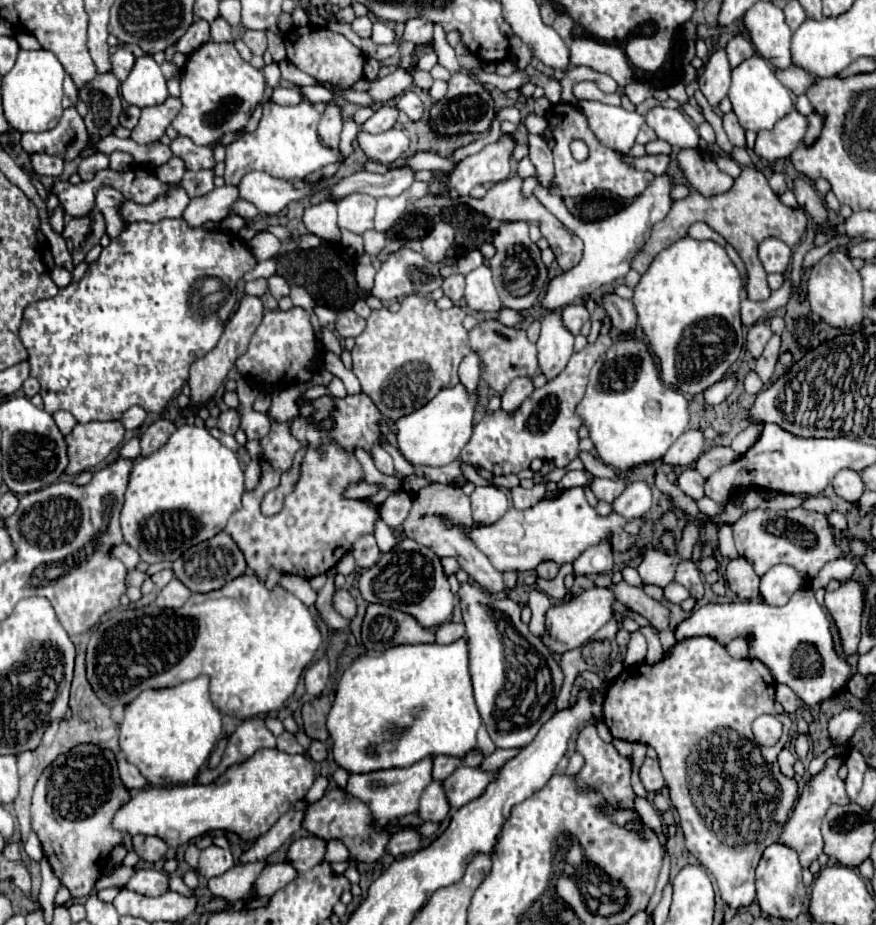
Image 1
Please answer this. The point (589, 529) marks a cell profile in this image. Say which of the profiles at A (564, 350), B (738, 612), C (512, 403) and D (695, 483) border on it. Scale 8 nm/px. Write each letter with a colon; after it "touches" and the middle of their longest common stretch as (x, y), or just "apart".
A: apart
B: apart
C: apart
D: apart

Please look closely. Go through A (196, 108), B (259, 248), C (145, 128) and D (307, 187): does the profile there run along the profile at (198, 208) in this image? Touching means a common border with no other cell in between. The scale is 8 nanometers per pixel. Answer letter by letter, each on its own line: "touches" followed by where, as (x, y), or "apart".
A: apart
B: apart
C: apart
D: touches (239, 192)

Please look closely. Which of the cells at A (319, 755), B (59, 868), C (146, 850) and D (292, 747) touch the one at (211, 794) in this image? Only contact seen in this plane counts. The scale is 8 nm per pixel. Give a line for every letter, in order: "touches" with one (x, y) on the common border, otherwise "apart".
A: touches (309, 758)
B: touches (115, 814)
C: touches (153, 835)
D: touches (289, 753)

